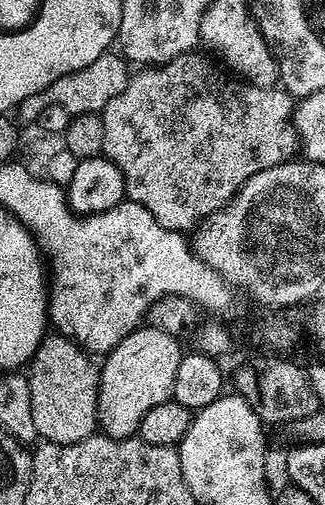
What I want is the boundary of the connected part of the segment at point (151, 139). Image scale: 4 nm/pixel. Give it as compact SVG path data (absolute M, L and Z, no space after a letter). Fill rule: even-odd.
M193 52L178 56L169 62L163 62L160 66L146 66L137 69L129 77L126 88L122 88L122 92L118 92L118 96L114 96L114 100L110 104L106 104L106 108L102 111L104 127L106 128L103 157L109 158L118 168L118 172L122 172L127 201L142 204L142 208L146 208L146 212L150 212L150 216L154 216L154 220L158 220L158 224L162 224L162 228L181 232L191 231L199 226L204 219L209 218L211 214L221 210L240 191L242 184L246 184L246 180L250 180L250 176L254 176L266 168L274 168L278 164L289 161L295 155L292 153L297 153L298 150L298 135L296 127L292 124L292 111L294 109L292 95L283 88L252 86L239 77L225 72L211 57L208 58L203 58L200 52Z

